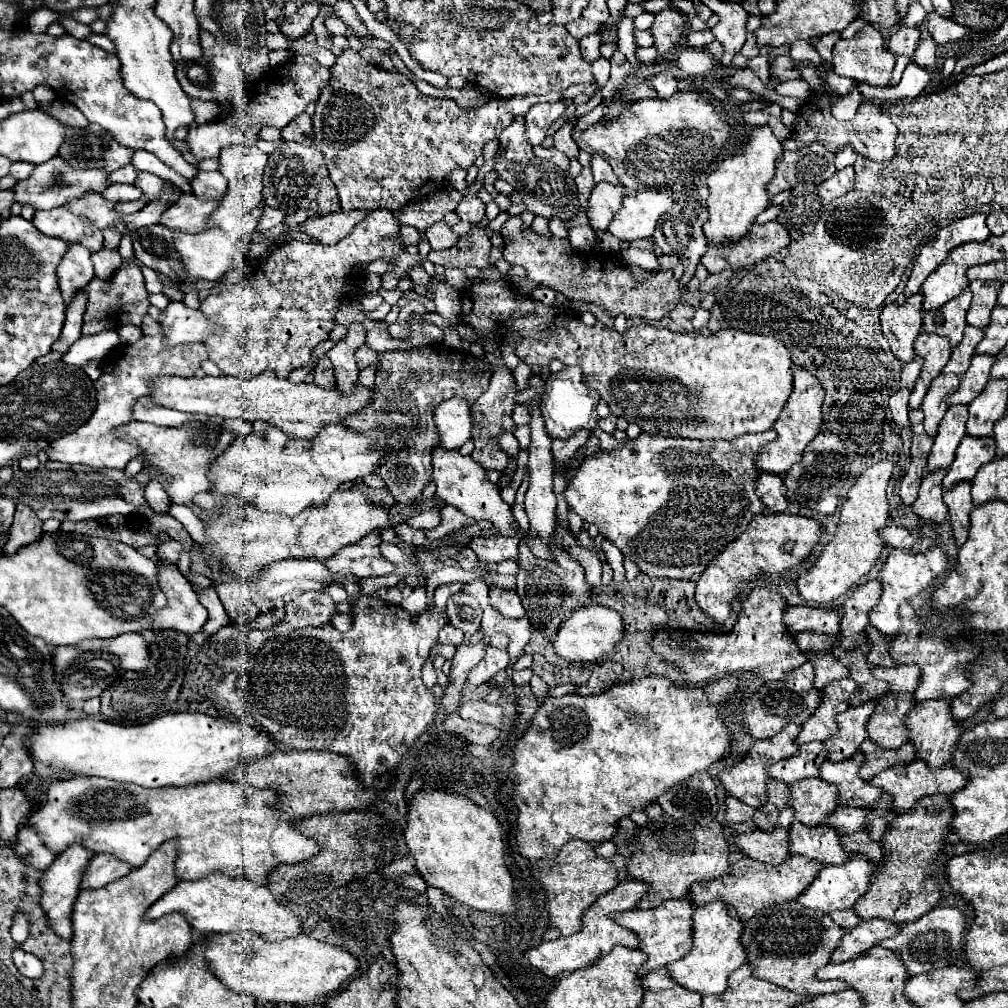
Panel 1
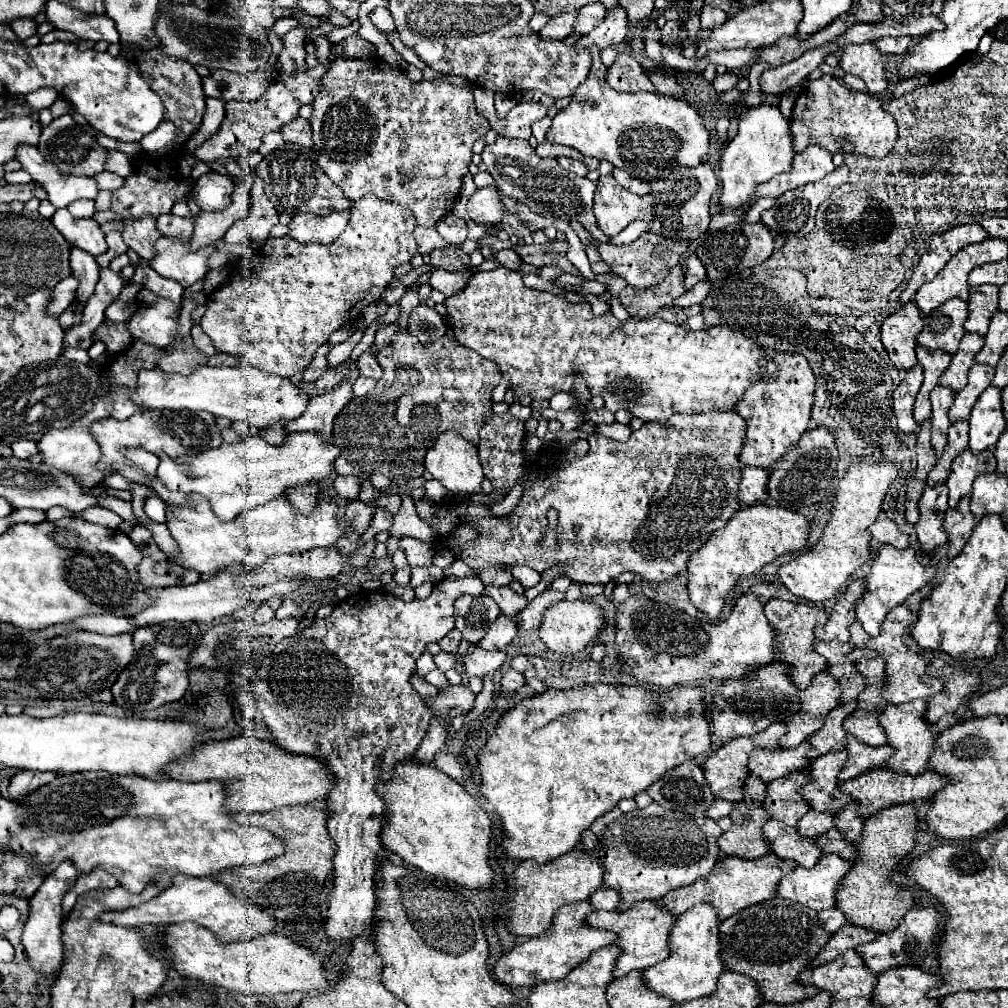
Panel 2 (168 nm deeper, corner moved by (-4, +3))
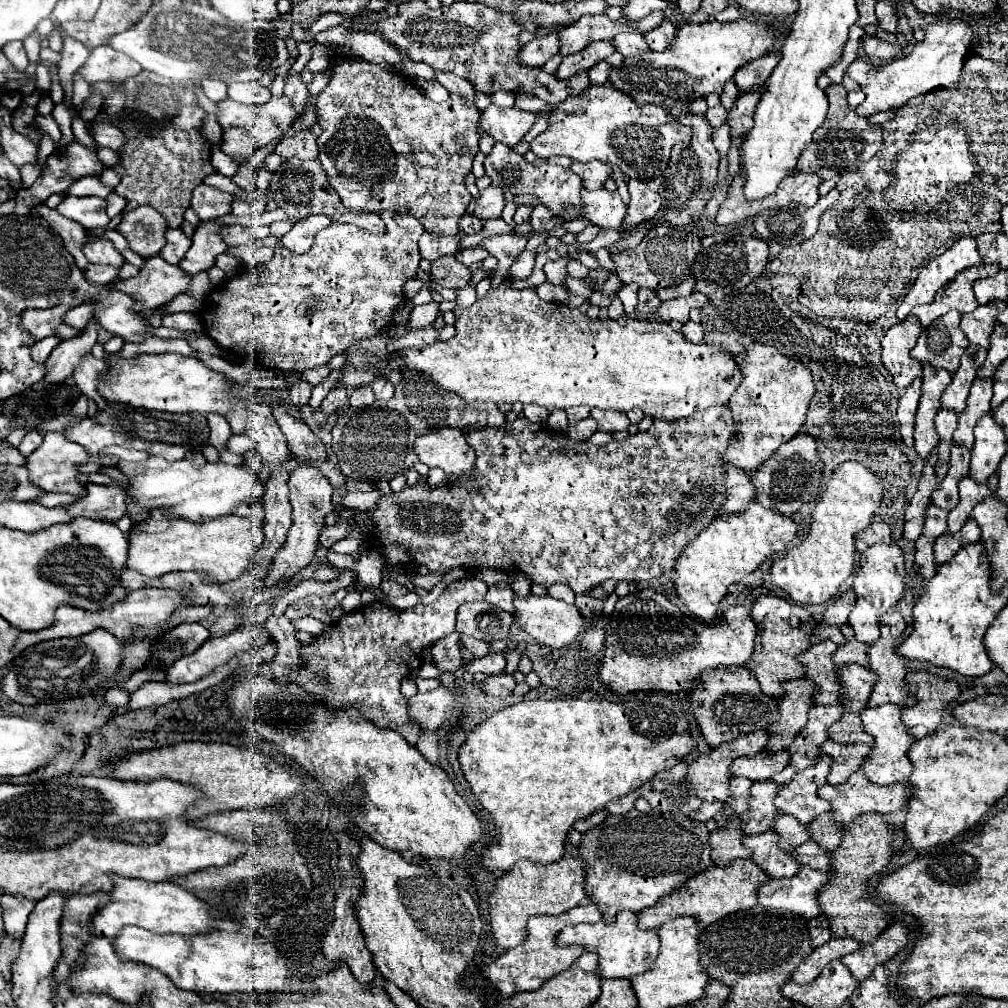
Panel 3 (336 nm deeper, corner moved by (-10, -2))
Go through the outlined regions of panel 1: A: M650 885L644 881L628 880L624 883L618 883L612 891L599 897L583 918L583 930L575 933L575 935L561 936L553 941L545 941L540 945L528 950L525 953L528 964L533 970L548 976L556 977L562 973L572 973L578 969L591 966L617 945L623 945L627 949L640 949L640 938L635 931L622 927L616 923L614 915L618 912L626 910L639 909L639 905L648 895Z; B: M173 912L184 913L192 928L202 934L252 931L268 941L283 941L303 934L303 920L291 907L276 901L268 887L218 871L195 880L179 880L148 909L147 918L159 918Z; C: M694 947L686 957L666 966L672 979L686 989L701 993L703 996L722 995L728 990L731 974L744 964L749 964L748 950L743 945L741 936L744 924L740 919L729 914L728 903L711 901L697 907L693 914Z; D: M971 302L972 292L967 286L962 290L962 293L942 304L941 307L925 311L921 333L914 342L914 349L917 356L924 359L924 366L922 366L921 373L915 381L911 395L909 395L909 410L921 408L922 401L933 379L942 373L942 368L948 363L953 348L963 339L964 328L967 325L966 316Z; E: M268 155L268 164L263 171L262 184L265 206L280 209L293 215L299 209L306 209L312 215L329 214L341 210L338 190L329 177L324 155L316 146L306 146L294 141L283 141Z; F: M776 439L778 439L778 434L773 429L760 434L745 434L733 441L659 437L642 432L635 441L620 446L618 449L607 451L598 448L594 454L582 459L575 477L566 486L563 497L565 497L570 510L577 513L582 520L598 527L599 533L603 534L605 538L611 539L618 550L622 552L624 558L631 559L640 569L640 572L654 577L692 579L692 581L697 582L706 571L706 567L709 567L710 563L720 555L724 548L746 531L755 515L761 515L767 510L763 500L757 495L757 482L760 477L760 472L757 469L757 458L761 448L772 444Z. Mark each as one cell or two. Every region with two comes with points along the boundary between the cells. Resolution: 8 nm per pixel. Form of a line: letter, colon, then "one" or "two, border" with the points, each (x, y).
A: one
B: one
C: one
D: two, border (921, 332), (941, 334), (949, 340), (953, 347)
E: one
F: one

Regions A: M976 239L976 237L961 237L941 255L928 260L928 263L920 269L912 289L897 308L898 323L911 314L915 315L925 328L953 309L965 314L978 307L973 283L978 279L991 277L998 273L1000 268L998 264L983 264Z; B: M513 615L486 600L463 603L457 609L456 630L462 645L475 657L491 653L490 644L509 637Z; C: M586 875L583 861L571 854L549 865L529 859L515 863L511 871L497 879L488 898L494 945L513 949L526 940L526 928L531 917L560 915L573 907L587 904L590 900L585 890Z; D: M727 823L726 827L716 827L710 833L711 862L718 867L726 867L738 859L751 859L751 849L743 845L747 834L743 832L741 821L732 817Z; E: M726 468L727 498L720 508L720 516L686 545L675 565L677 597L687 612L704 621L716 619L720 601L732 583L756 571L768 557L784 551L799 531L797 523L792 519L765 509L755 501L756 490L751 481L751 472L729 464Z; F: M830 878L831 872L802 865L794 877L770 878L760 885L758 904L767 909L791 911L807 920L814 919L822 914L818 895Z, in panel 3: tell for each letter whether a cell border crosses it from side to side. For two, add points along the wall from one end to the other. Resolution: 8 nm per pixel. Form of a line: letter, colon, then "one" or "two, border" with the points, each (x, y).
A: two, border (982, 264), (972, 264), (962, 269), (948, 280), (928, 303), (917, 305), (911, 313)
B: two, border (461, 635), (469, 635), (488, 643)
C: one
D: one
E: two, border (754, 500), (740, 511), (720, 513)
F: one

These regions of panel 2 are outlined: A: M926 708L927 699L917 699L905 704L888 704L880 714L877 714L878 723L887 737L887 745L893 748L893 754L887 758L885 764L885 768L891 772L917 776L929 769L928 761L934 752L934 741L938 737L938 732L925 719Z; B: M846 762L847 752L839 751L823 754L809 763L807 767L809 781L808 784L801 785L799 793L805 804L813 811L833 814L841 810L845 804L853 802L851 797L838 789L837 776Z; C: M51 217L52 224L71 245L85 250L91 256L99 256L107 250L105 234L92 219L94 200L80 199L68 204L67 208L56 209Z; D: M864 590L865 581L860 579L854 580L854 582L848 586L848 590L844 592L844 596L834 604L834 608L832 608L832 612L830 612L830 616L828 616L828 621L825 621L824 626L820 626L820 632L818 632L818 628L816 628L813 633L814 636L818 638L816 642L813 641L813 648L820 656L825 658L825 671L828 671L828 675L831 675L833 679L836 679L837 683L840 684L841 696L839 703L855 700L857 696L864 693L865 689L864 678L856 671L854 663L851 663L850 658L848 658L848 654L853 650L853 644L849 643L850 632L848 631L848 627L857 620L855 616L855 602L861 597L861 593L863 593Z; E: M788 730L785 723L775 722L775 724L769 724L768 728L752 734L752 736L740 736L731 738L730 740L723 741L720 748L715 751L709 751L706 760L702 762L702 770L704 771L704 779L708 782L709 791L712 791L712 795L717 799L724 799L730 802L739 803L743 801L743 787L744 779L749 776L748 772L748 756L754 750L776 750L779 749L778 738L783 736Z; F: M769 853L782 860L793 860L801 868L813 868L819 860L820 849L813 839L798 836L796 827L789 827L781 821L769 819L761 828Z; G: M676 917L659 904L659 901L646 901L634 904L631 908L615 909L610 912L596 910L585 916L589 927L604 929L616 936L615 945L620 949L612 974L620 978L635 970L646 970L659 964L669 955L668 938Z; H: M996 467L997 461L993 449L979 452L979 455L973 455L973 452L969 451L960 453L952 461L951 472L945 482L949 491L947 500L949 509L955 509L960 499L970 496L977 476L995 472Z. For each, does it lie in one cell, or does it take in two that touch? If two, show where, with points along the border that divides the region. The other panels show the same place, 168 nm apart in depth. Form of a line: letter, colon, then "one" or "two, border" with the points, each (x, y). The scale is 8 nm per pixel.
A: one
B: one
C: two, border (66, 209), (75, 217), (91, 218)
D: two, border (818, 640), (839, 640), (848, 643)
E: one
F: one
G: one
H: one

